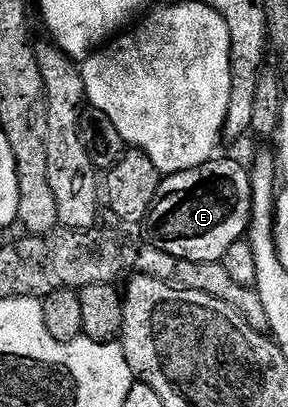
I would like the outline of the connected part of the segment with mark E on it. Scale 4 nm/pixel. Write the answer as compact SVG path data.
M214 159L187 171L170 173L164 178L155 195L149 214L143 222L143 230L148 244L159 251L167 251L167 255L175 255L179 259L191 259L195 263L219 261L227 255L231 243L242 240L248 234L251 219L251 179L248 168L237 161L220 161Z

